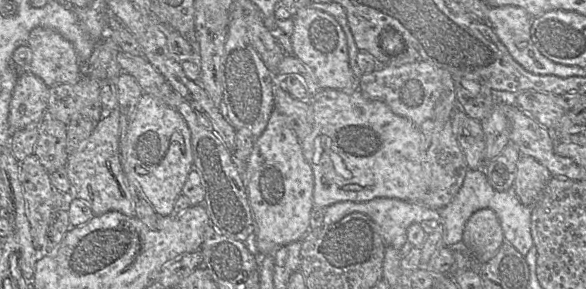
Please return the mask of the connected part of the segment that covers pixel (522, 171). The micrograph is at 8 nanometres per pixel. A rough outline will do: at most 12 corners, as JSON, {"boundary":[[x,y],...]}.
{"boundary":[[521,155],[513,188],[532,208],[553,177],[530,156]]}

